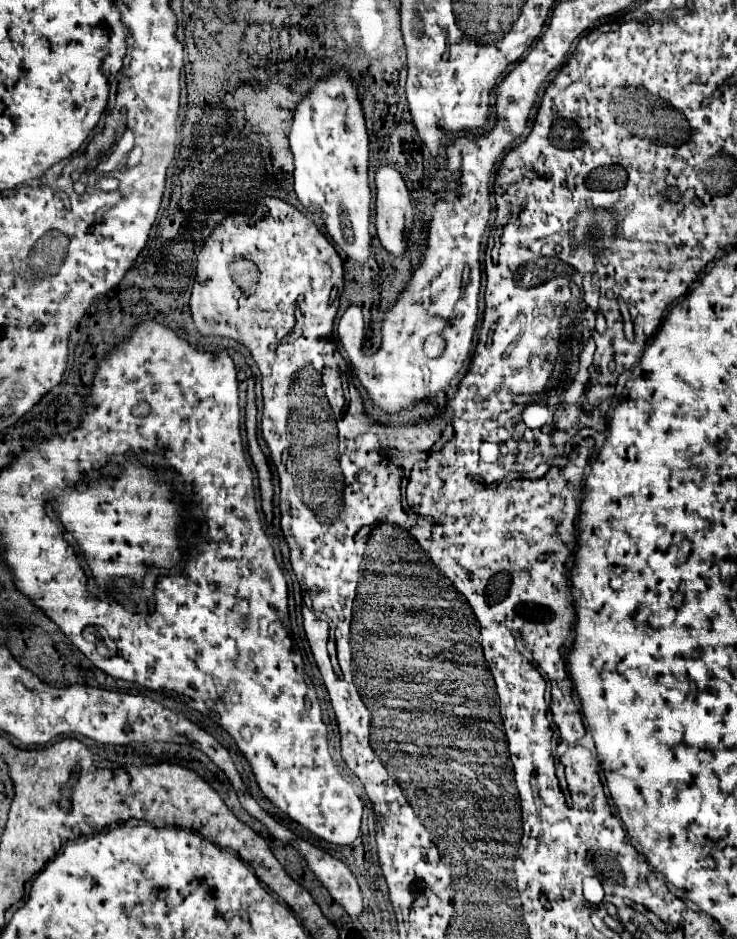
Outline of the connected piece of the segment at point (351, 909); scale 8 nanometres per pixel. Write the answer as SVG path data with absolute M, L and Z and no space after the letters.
M299 839L297 842L297 849L299 853L303 853L307 867L331 893L335 903L339 903L351 917L357 917L363 911L363 897L357 879L349 871L349 867L308 841Z

